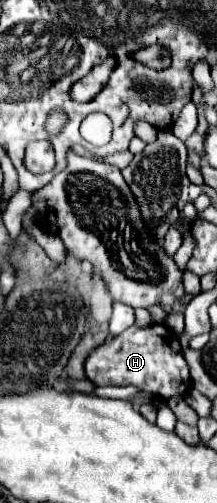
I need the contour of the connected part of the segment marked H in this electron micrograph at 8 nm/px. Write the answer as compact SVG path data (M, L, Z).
M157 323L145 329L133 325L113 341L97 347L85 363L85 373L87 379L97 387L133 385L157 399L185 395L187 389L191 387L189 367L183 359L179 337L169 327Z

